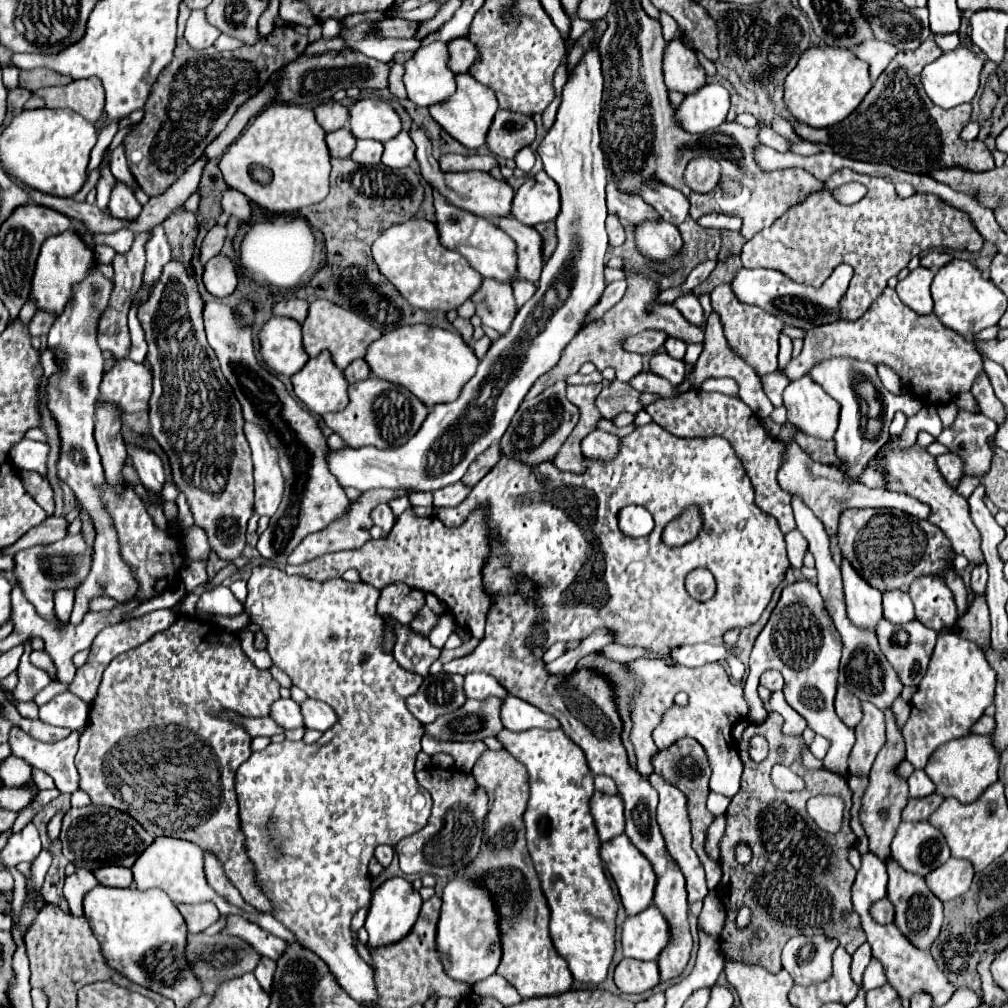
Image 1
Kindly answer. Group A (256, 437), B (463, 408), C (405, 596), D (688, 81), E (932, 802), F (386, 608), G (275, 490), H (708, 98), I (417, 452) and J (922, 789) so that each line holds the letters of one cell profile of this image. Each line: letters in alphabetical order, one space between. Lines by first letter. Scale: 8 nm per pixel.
A G
B I
C F
D
E
H
J

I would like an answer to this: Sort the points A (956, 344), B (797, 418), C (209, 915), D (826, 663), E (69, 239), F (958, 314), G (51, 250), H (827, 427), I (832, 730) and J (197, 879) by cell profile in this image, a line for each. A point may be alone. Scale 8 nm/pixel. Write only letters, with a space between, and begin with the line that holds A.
A
B H
C
D I
E G
F
J

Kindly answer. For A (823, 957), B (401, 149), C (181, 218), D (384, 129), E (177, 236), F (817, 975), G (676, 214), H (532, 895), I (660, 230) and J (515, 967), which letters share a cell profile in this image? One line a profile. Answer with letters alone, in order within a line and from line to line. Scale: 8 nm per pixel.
A F
B
C E
D
G
H J
I

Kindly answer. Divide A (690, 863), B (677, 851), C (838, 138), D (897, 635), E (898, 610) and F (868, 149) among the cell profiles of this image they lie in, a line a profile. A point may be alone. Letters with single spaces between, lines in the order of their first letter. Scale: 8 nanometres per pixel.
A B
C F
D
E

